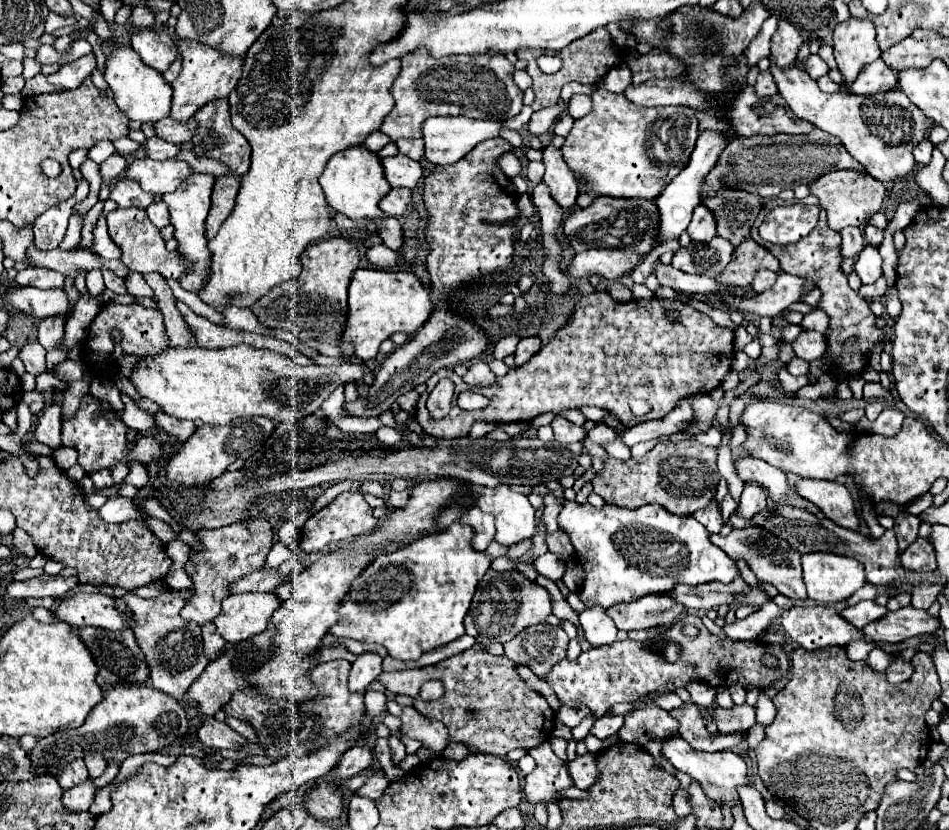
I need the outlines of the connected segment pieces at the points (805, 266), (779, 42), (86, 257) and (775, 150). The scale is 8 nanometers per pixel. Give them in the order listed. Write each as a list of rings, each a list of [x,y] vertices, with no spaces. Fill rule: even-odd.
[[[820,207],[820,219],[818,219],[818,225],[804,237],[800,239],[798,243],[788,243],[788,245],[774,245],[774,243],[768,243],[764,241],[760,235],[758,235],[758,221],[754,223],[754,229],[750,229],[750,237],[766,247],[778,261],[780,261],[780,267],[782,271],[790,273],[790,275],[798,275],[798,277],[806,277],[810,281],[816,283],[816,287],[822,291],[822,297],[820,297],[820,303],[818,303],[818,309],[822,309],[828,317],[830,317],[830,323],[828,323],[828,335],[826,335],[826,343],[828,343],[828,353],[830,353],[830,371],[836,371],[836,369],[842,369],[846,375],[858,375],[866,369],[868,365],[868,359],[872,357],[874,353],[874,347],[878,343],[882,343],[884,339],[884,333],[882,329],[876,327],[876,317],[874,313],[870,311],[866,299],[862,299],[858,295],[858,291],[850,289],[848,287],[848,279],[842,271],[842,253],[840,253],[840,245],[842,245],[842,237],[838,231],[832,231],[828,227],[828,221],[826,221],[826,211]],[[854,337],[854,343],[850,347],[846,347],[844,343],[848,339]]]
[[[780,21],[778,29],[772,37],[770,55],[778,65],[784,67],[784,65],[790,65],[796,59],[802,45],[804,45],[804,39],[800,37],[798,29],[794,25],[790,25],[788,21]]]
[[[30,245],[26,249],[26,259],[30,263],[34,263],[36,267],[50,267],[54,271],[60,271],[62,275],[66,275],[66,287],[64,293],[70,297],[70,311],[74,309],[74,303],[80,299],[78,291],[74,289],[74,279],[78,275],[80,269],[94,269],[94,267],[102,267],[102,261],[98,255],[88,253],[88,251],[80,251],[80,249],[54,249],[54,251],[40,251],[34,245]]]
[[[814,129],[812,133],[800,133],[800,135],[780,133],[772,137],[768,135],[736,137],[734,141],[726,145],[712,173],[706,175],[700,199],[714,197],[724,187],[748,191],[762,199],[774,199],[784,189],[794,189],[796,185],[810,185],[812,181],[822,177],[822,173],[830,173],[838,169],[852,169],[856,173],[866,175],[866,169],[858,165],[858,161],[854,161],[850,153],[846,153],[838,137],[818,129]]]

